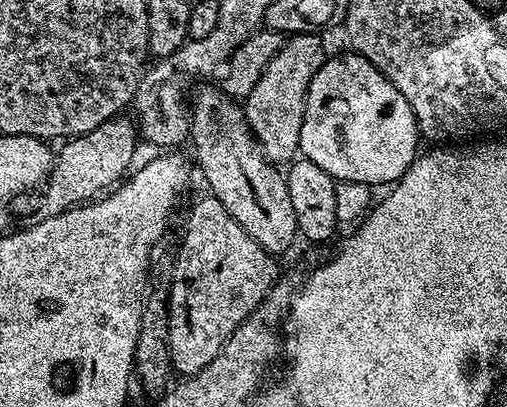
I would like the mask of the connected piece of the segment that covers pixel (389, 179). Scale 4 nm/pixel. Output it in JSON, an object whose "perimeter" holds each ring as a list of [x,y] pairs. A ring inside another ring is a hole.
{"perimeter":[[[358,54],[351,56],[335,56],[324,59],[321,70],[313,78],[307,91],[307,105],[301,122],[301,138],[299,152],[306,159],[313,161],[325,174],[329,174],[337,182],[361,182],[378,186],[378,184],[394,185],[407,173],[409,166],[415,161],[417,149],[421,144],[419,135],[419,119],[413,114],[413,106],[405,102],[405,94]]]}

